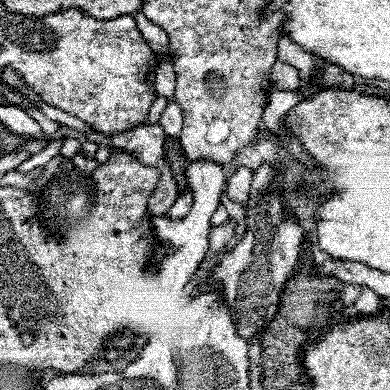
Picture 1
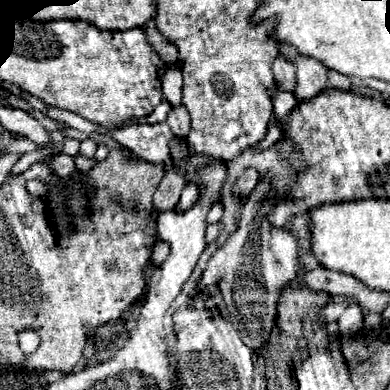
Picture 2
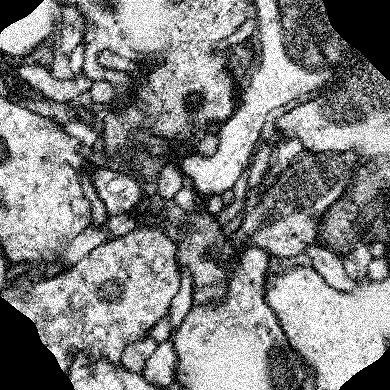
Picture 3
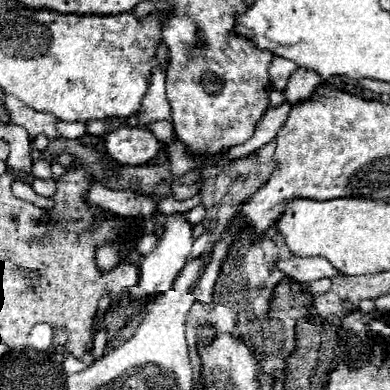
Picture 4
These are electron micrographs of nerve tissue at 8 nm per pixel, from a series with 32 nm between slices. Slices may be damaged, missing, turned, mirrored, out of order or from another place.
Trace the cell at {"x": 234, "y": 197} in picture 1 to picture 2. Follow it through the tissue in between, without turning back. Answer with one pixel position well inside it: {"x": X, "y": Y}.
{"x": 245, "y": 183}

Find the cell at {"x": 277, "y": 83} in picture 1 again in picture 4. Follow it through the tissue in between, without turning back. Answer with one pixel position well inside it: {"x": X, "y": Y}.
{"x": 280, "y": 69}

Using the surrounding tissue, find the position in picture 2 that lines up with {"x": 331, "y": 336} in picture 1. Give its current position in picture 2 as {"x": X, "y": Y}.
{"x": 313, "y": 348}

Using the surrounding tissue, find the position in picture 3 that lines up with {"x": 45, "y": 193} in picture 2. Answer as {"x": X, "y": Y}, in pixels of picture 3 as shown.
{"x": 115, "y": 64}

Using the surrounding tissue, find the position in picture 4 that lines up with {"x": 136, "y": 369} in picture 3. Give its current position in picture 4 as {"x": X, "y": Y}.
{"x": 288, "y": 62}

